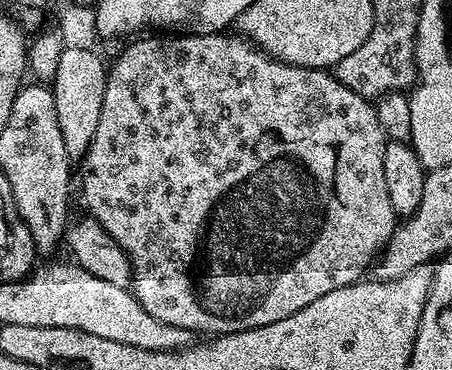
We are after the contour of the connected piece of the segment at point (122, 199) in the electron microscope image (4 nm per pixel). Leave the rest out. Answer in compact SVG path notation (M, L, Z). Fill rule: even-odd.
M227 31L206 34L205 36L190 36L187 34L148 34L145 40L136 40L128 44L120 52L116 61L111 61L108 68L108 81L106 82L106 94L102 98L102 118L98 118L98 130L94 130L94 139L86 150L84 159L78 164L78 188L84 195L84 204L87 215L92 216L122 246L122 250L128 255L132 264L131 288L136 293L138 302L149 314L154 314L158 322L166 322L170 326L182 326L194 334L223 334L226 332L241 332L258 326L270 326L270 322L278 322L282 318L290 318L302 306L310 306L310 302L322 298L322 294L330 294L330 290L338 290L347 284L355 284L365 275L364 272L375 265L379 255L388 244L388 239L396 233L398 217L394 206L390 206L390 194L386 190L386 177L382 171L382 154L386 137L382 126L378 122L378 114L375 107L365 97L354 94L350 86L346 86L331 71L322 68L303 68L293 64L283 64L281 60L274 60L267 56L262 49L257 48L251 40L239 35L233 36Z

